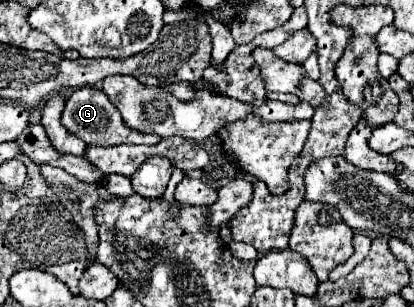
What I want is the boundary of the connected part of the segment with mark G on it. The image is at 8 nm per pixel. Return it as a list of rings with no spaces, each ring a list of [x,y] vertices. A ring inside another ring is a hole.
[[[83,86],[77,88],[65,102],[65,110],[61,114],[61,124],[73,132],[77,138],[81,138],[87,146],[117,146],[117,144],[135,144],[137,140],[149,140],[149,144],[159,142],[161,138],[157,136],[149,136],[149,134],[141,134],[141,132],[133,132],[131,128],[125,128],[121,114],[117,112],[117,108],[113,108],[113,104],[109,102],[109,98],[105,96],[103,90],[95,88],[95,86]]]

